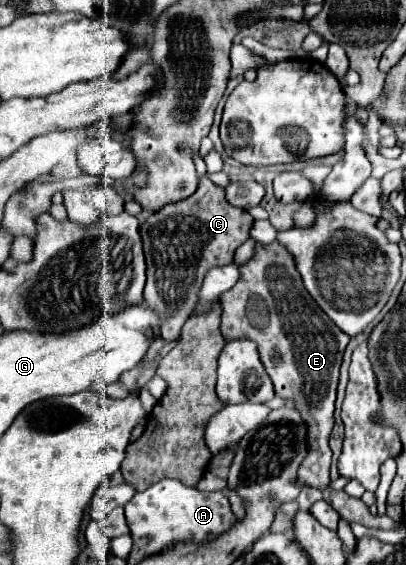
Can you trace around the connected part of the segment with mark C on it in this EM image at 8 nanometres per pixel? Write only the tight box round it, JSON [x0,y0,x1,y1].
[141,177,253,341]

